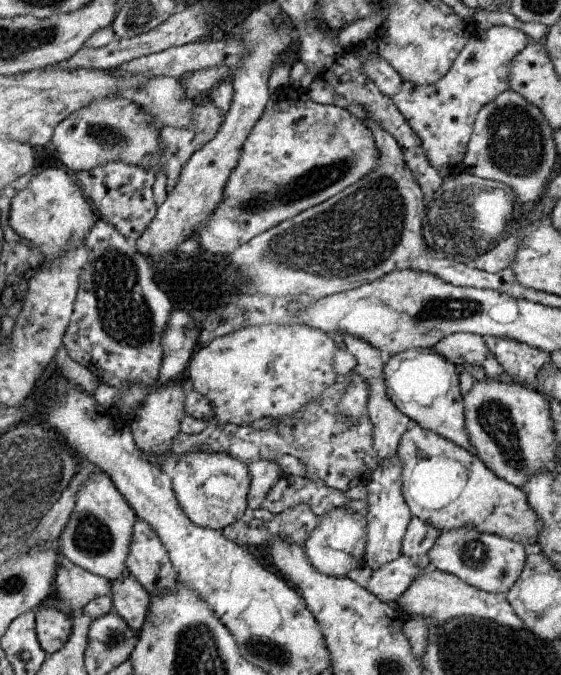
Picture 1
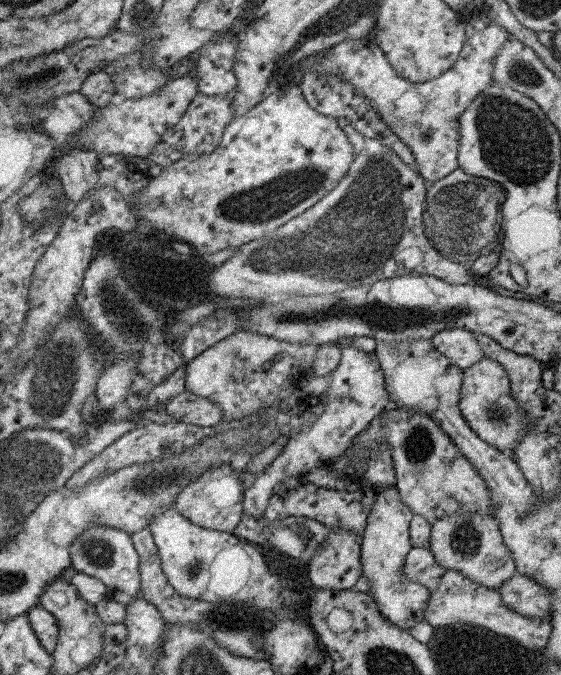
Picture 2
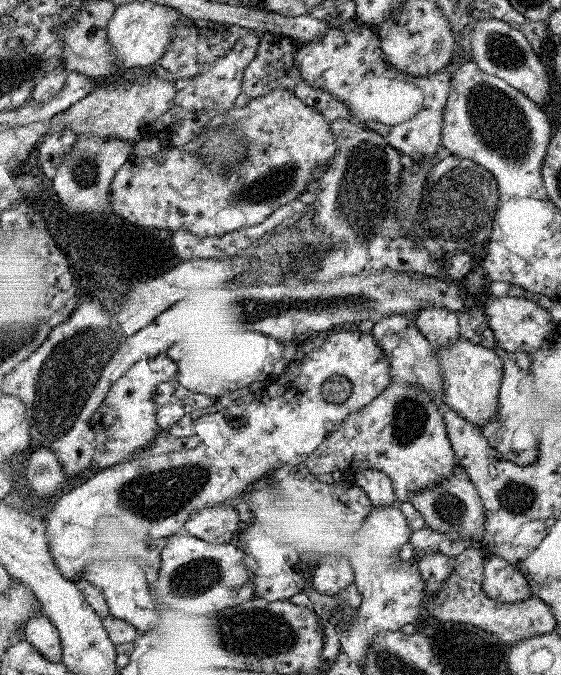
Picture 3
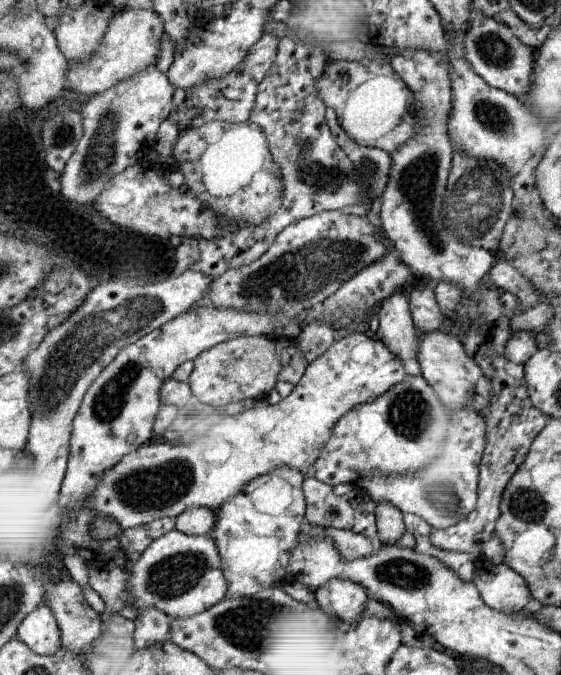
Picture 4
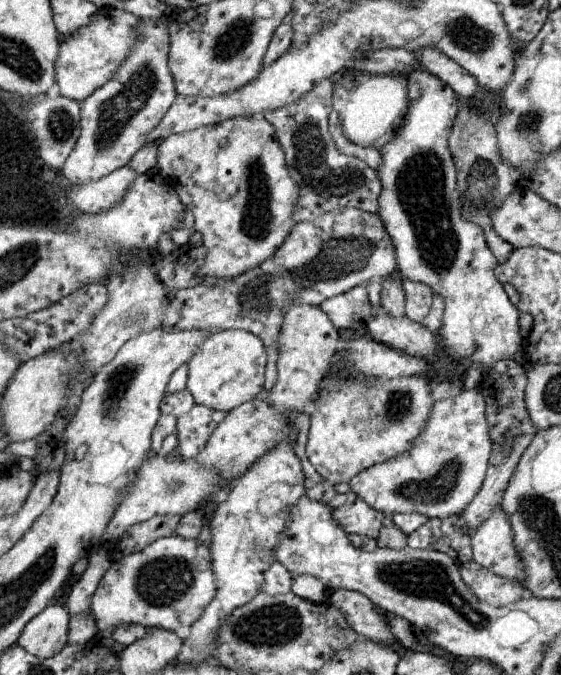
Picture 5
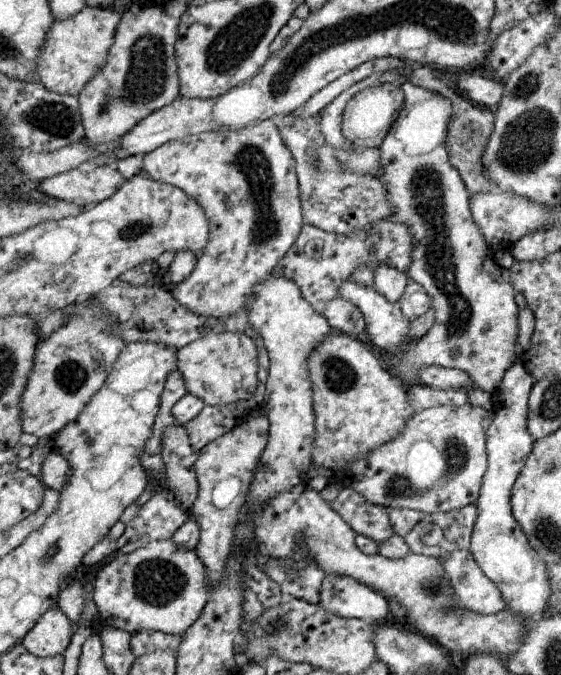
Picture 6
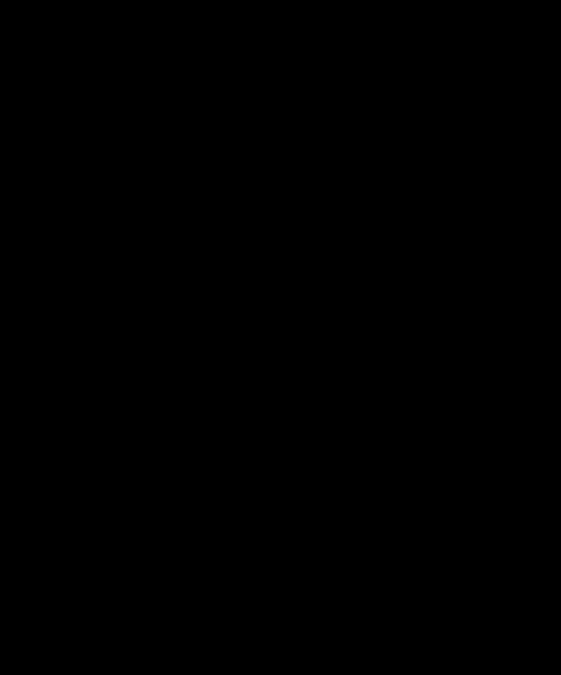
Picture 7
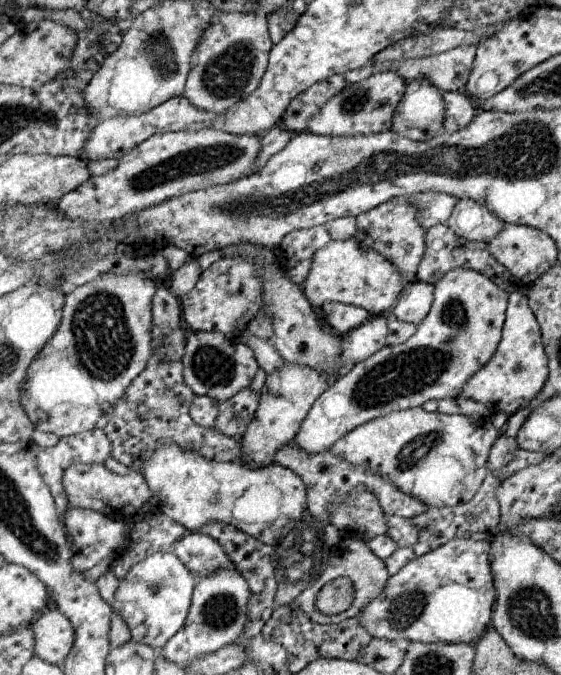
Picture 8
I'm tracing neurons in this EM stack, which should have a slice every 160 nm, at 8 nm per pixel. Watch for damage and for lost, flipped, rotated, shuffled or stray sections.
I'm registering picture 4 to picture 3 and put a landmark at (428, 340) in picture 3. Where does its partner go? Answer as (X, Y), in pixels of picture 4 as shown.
(435, 350)

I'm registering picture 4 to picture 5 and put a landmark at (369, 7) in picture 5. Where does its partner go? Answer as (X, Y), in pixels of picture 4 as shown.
(369, 7)

